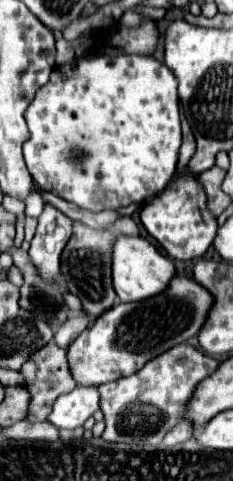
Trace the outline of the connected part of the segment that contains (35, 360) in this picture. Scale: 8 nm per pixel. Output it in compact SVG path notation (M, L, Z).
M49 342L45 344L43 348L35 350L27 362L21 366L19 370L25 378L25 384L23 388L29 392L31 400L29 400L29 410L27 410L27 416L25 420L27 422L43 422L47 420L47 416L51 414L51 408L53 408L53 402L65 394L65 392L71 392L75 388L75 380L71 378L71 372L67 370L67 356L65 356L65 350L59 348L55 342Z

